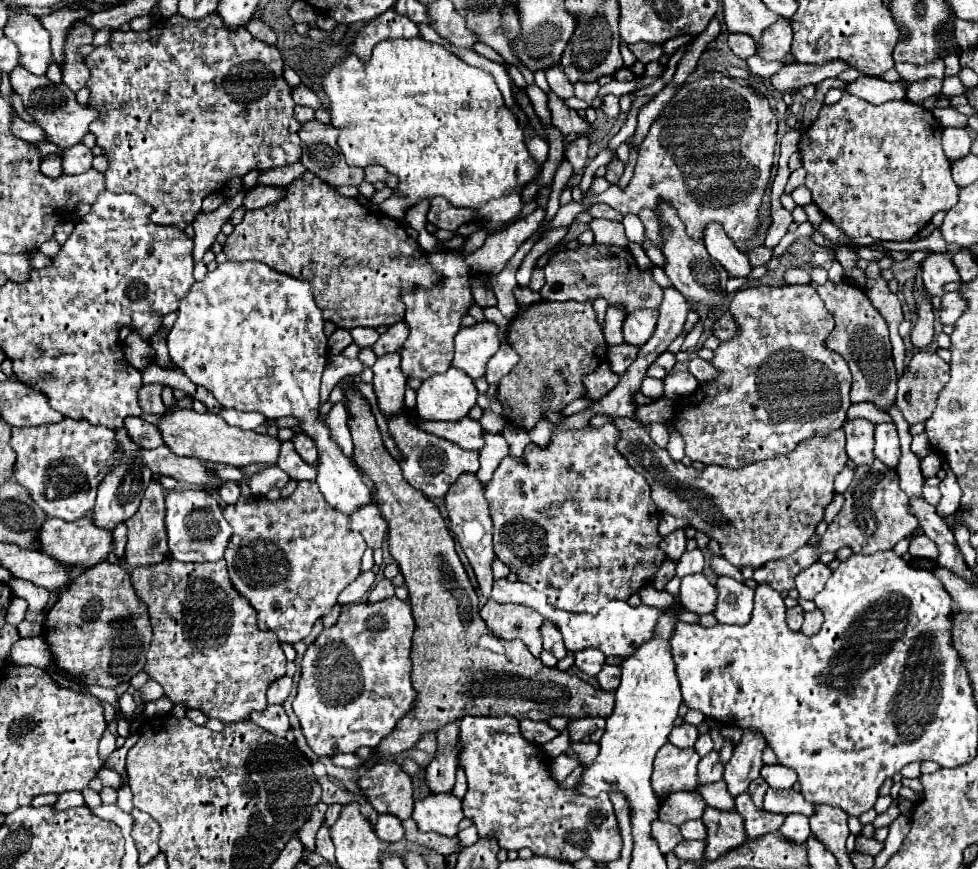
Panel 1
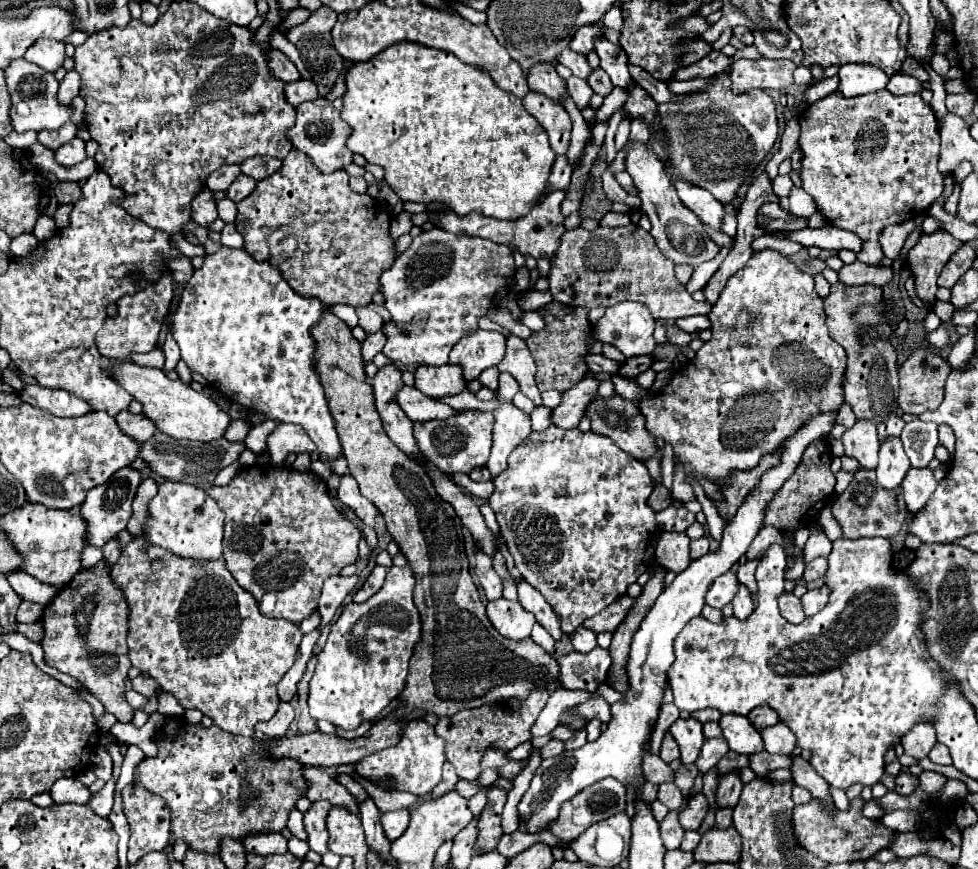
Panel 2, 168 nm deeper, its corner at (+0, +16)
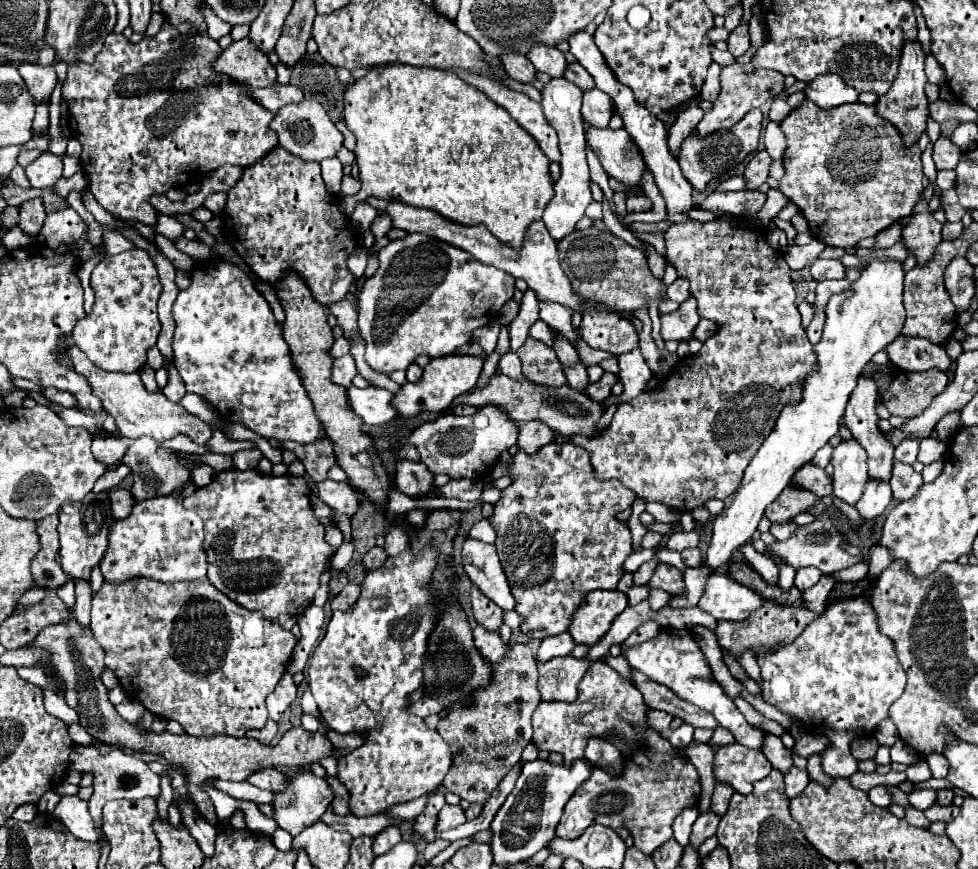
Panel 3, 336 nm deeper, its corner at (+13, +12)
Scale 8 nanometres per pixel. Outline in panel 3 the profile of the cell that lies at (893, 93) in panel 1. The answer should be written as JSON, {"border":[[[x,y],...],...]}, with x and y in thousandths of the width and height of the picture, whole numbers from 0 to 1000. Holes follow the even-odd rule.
{"border":[[[855,85],[836,87],[834,92],[830,92],[824,99],[822,108],[826,115],[830,115],[840,127],[847,127],[847,124],[853,124],[859,120],[867,120],[867,117],[875,117],[875,113],[877,113],[875,104],[867,101],[863,97],[863,92],[859,92],[859,87],[855,87]]]}

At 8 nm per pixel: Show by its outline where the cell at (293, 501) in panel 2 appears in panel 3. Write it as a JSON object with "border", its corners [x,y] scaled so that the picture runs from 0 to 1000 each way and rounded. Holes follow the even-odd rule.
{"border":[[[229,541],[209,562],[188,573],[188,582],[198,587],[209,598],[213,640],[213,667],[231,684],[237,693],[252,702],[264,702],[274,713],[284,713],[286,707],[307,709],[327,677],[327,661],[339,631],[331,624],[331,605],[323,598],[317,580],[315,552],[303,548],[272,548],[264,541]]]}

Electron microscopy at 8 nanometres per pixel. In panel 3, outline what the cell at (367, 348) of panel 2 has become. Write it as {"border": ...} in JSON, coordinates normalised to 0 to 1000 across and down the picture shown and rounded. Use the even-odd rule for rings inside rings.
{"border":[[[358,407],[342,414],[339,419],[339,440],[350,444],[350,446],[358,446],[360,444],[360,435],[364,433],[364,419],[362,412]]]}

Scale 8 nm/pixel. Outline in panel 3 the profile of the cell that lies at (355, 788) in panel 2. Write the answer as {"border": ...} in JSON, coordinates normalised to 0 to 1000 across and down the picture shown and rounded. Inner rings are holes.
{"border":[[[305,888],[305,891],[292,893],[292,904],[280,911],[280,921],[278,921],[280,944],[288,955],[297,957],[299,962],[305,962],[315,948],[321,948],[327,944],[327,939],[335,932],[337,923],[339,923],[339,911],[331,895],[325,895],[319,888]]]}

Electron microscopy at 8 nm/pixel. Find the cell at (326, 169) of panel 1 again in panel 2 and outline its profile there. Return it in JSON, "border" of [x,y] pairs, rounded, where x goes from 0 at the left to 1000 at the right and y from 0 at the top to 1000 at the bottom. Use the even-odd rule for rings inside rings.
{"border":[[[324,113],[304,122],[304,140],[300,147],[296,147],[293,157],[304,173],[312,175],[320,184],[320,189],[328,193],[328,198],[336,200],[361,186],[361,175],[353,170],[355,152],[357,152],[357,145],[347,136],[347,129],[340,124],[340,120],[332,113]]]}

